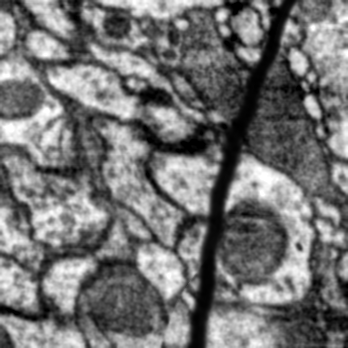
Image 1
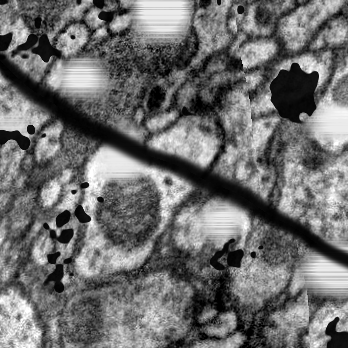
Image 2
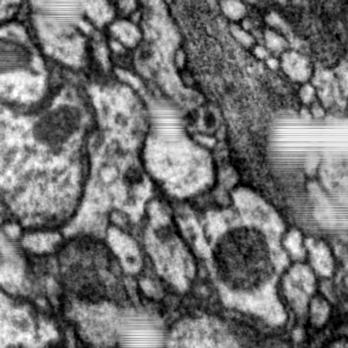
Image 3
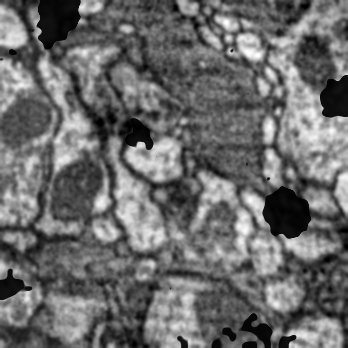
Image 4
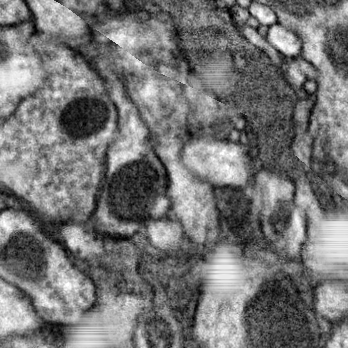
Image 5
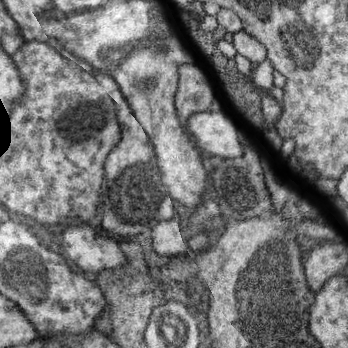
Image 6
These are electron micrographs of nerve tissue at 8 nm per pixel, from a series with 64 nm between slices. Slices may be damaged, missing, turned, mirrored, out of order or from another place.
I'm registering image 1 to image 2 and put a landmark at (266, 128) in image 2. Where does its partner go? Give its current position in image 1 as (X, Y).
(105, 126)

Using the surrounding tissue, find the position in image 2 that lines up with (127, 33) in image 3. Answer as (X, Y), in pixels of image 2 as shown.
(250, 51)

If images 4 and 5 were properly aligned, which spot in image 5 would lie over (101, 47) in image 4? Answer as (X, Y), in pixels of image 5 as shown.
(136, 33)

